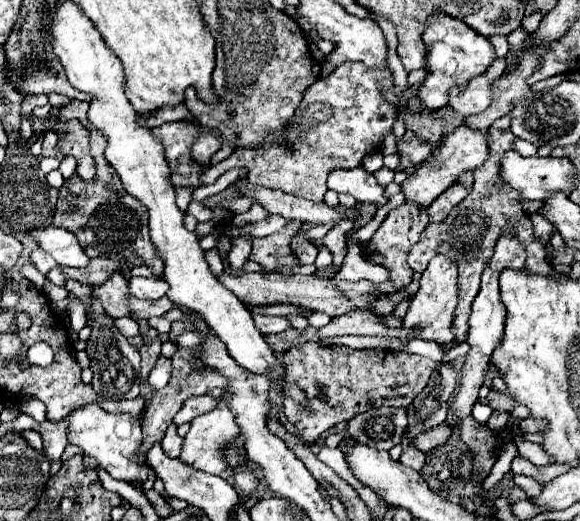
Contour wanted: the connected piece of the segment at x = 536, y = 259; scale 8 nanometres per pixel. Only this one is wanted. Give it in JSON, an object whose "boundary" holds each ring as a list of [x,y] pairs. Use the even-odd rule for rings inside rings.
{"boundary":[[[505,115],[497,119],[489,129],[489,157],[481,167],[473,171],[475,183],[473,183],[473,189],[469,191],[469,197],[465,197],[461,205],[455,205],[445,221],[441,221],[439,225],[437,223],[429,225],[423,231],[421,241],[417,241],[417,245],[409,253],[409,267],[413,271],[423,271],[437,253],[445,253],[447,257],[453,257],[453,263],[459,269],[459,303],[453,317],[453,325],[451,325],[455,337],[463,337],[469,331],[467,321],[471,315],[471,303],[479,289],[481,269],[485,269],[485,261],[493,257],[493,245],[497,243],[497,237],[501,237],[501,229],[505,229],[505,225],[513,225],[513,233],[521,237],[521,243],[525,245],[525,251],[529,253],[527,269],[531,269],[531,273],[535,275],[557,277],[557,273],[553,273],[551,263],[547,261],[543,243],[533,235],[533,225],[529,221],[529,215],[523,211],[521,201],[519,201],[521,195],[515,193],[515,189],[509,189],[499,177],[501,155],[513,149],[513,141],[515,141],[515,135],[509,131],[509,115]]]}

